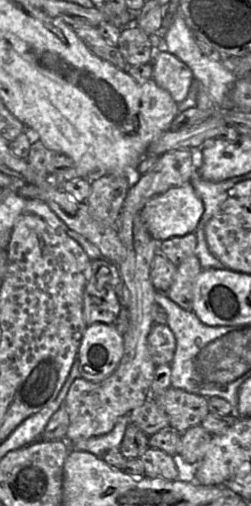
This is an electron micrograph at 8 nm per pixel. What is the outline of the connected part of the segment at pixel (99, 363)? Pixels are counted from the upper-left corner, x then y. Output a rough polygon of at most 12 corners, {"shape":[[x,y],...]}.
{"shape":[[108,324],[87,326],[81,378],[101,382],[118,368],[124,338]]}

